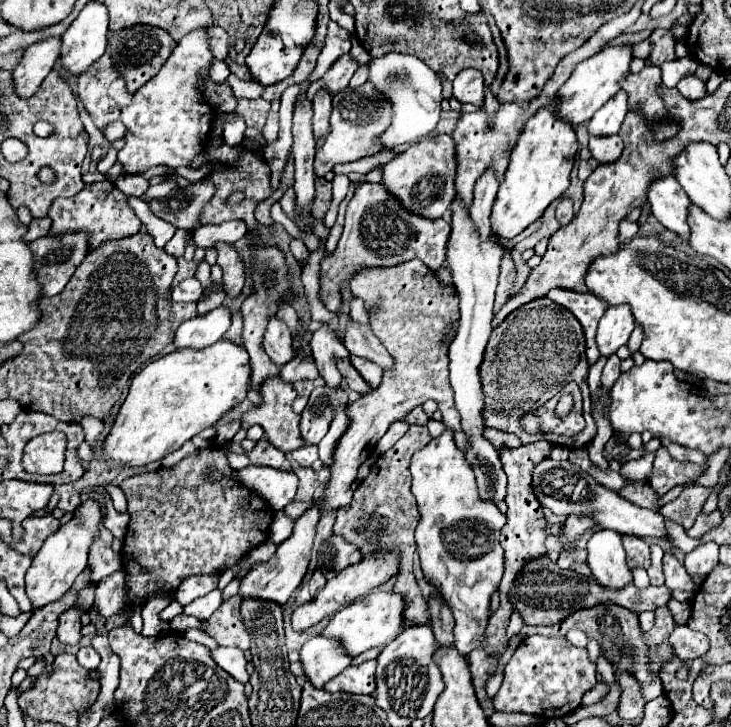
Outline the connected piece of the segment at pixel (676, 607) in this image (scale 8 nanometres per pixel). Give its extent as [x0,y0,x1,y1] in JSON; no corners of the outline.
[667,601,692,625]

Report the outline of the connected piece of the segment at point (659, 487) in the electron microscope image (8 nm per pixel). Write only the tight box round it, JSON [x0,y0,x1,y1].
[648,447,704,497]

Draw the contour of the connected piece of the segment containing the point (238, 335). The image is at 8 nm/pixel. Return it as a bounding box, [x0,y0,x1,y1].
[222,313,242,343]

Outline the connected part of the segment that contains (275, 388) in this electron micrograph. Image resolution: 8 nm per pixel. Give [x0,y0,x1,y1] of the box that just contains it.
[242,375,302,453]

